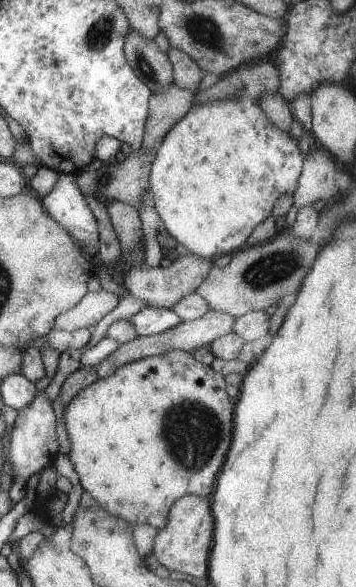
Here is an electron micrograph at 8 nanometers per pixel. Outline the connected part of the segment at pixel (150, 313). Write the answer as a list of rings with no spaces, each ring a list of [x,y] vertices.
[[[144,306],[137,313],[128,317],[127,321],[137,336],[162,333],[181,322],[180,317],[172,310]]]

